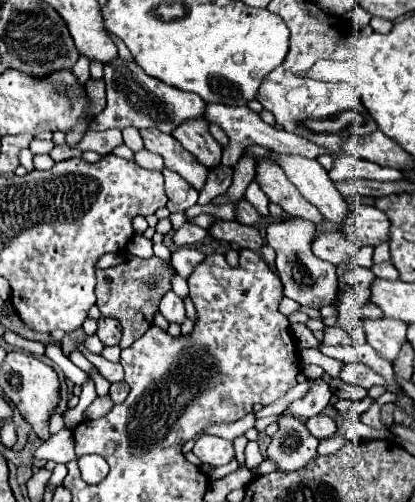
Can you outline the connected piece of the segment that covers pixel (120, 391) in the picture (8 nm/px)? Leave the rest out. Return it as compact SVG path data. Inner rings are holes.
M126 381L114 383L114 385L110 387L110 399L112 399L114 403L122 403L126 397L128 397L128 383L126 383Z

